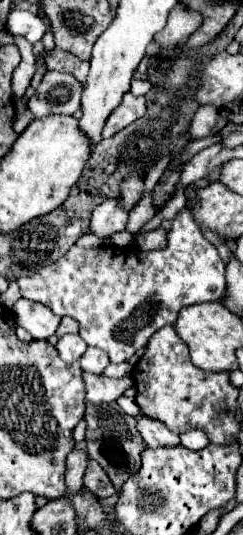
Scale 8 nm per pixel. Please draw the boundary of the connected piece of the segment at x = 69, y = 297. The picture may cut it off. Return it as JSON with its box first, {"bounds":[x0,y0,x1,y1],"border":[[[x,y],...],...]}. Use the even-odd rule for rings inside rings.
{"bounds":[17,208,225,362],"border":[[[183,208],[173,220],[167,234],[167,246],[161,250],[143,252],[135,246],[117,248],[117,246],[97,246],[97,248],[79,248],[73,246],[57,262],[41,268],[31,276],[17,280],[21,296],[49,306],[59,316],[71,316],[79,322],[79,334],[89,346],[97,346],[109,354],[111,362],[129,360],[139,348],[147,344],[153,332],[161,326],[175,324],[177,314],[183,306],[219,300],[225,290],[225,262],[221,260],[217,248],[203,238],[197,222],[189,208]]]}

